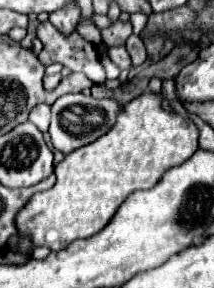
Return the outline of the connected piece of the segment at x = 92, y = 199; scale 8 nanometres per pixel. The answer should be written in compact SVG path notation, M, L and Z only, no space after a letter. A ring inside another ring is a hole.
M144 92L142 96L134 98L124 106L118 116L118 122L110 134L104 134L96 142L74 150L66 156L54 170L56 184L46 190L38 192L30 198L30 202L18 212L16 226L20 236L28 236L32 246L48 246L52 252L66 248L66 238L90 238L100 232L116 214L120 204L136 190L148 190L156 186L162 178L162 172L170 170L172 166L182 164L198 150L198 128L182 116L172 116L160 108L160 94Z

